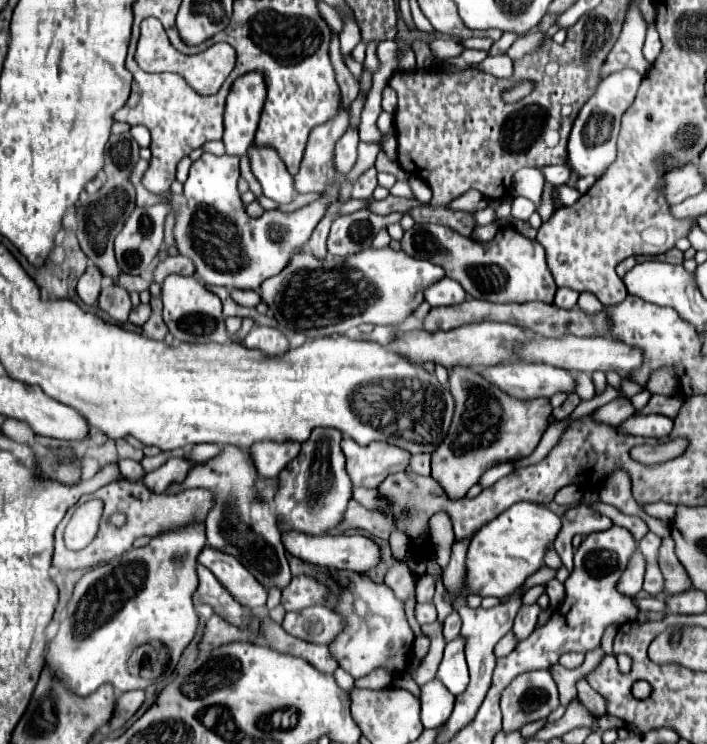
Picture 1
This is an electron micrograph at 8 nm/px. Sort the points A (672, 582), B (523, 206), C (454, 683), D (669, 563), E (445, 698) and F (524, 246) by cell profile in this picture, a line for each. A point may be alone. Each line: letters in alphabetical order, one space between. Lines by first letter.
A D
B
C
E
F

